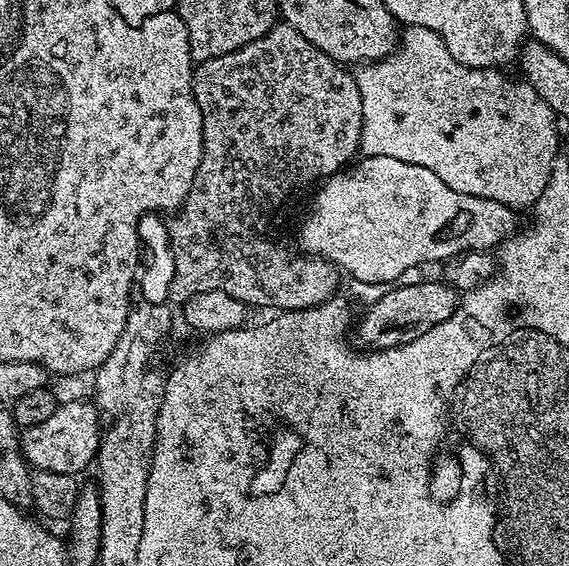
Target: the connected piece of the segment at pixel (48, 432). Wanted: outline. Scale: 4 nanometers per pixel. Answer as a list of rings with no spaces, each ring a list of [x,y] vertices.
[[[83,400],[60,403],[58,410],[45,422],[29,426],[21,432],[21,451],[28,465],[35,470],[75,476],[92,467],[99,450],[101,412],[94,403]]]

